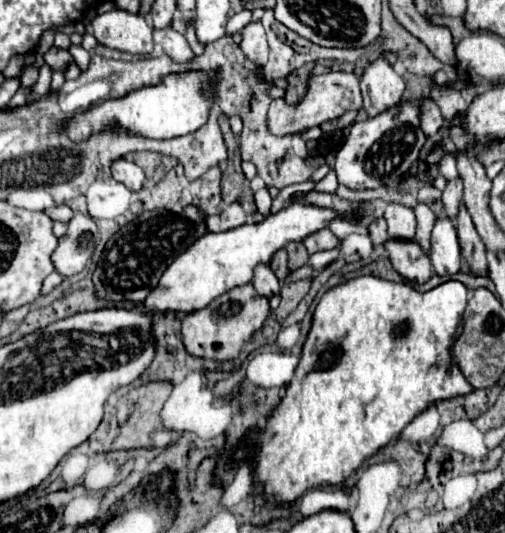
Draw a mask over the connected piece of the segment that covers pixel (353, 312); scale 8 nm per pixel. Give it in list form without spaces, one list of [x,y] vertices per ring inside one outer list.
[[[358,276],[358,278],[352,278],[352,280],[344,282],[344,284],[338,284],[338,286],[330,288],[320,298],[320,302],[318,302],[318,306],[314,310],[312,328],[310,328],[308,338],[304,342],[302,358],[300,358],[300,364],[298,364],[298,368],[294,372],[292,384],[288,384],[288,388],[286,388],[286,396],[274,408],[274,412],[268,418],[266,426],[262,430],[250,432],[250,436],[248,436],[248,440],[252,442],[252,446],[256,450],[256,456],[254,456],[254,462],[256,462],[256,468],[254,468],[254,490],[258,494],[274,496],[278,502],[294,502],[308,488],[324,486],[324,484],[340,484],[352,472],[356,472],[358,466],[368,456],[372,456],[378,448],[386,446],[394,436],[398,436],[404,430],[404,426],[416,414],[420,414],[428,404],[472,392],[474,388],[466,382],[466,378],[462,376],[460,368],[454,366],[454,362],[452,362],[452,358],[448,356],[448,350],[446,350],[446,344],[452,344],[452,340],[454,340],[454,336],[456,336],[456,332],[458,332],[458,328],[462,324],[462,314],[464,314],[466,304],[468,304],[468,294],[470,294],[470,288],[466,288],[458,280],[448,280],[448,282],[442,282],[442,284],[438,284],[436,288],[432,288],[428,292],[418,292],[414,286],[410,286],[406,282],[390,282],[390,280],[384,280],[384,278],[378,278],[378,276]]]

